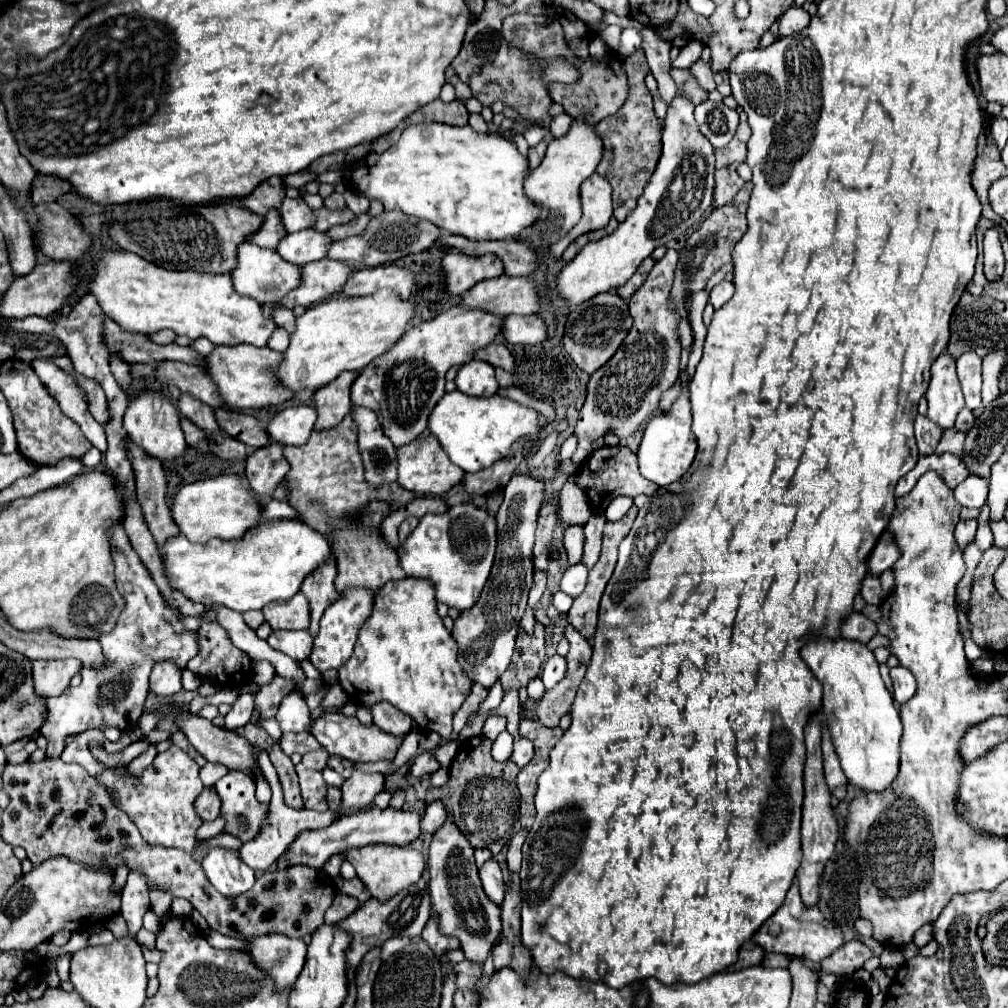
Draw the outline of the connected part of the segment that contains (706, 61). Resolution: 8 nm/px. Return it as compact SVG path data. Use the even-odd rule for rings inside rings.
M707 46L703 48L701 58L691 66L691 72L693 72L693 76L697 78L697 82L699 82L707 92L715 90L713 70L711 70L711 54L709 54L709 48L707 48Z

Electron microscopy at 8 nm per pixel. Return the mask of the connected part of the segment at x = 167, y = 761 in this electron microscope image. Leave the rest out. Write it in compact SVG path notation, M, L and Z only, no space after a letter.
M179 746L159 752L153 764L139 776L129 770L123 774L113 770L113 802L139 828L143 840L165 848L181 848L185 852L191 852L191 842L197 842L197 828L201 826L201 818L191 806L191 786L203 786L199 780L199 764Z

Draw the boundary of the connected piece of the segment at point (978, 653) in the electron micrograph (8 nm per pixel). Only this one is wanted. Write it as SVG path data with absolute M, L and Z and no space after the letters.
M965 638L965 656L967 656L969 662L973 662L977 658L989 658L989 652L983 650L983 648L979 648L977 644L973 644L971 638Z

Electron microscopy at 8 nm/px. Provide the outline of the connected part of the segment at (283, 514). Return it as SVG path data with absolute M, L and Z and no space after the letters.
M279 500L265 502L263 504L263 516L265 516L265 520L293 520L293 518L299 518L295 508L291 508L287 502L279 502Z

